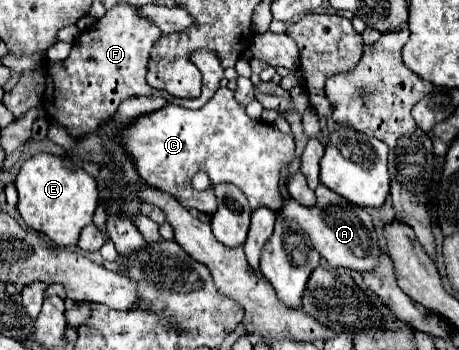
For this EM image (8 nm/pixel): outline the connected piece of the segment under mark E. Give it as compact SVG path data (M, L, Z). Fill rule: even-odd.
M34 154L22 164L16 176L16 188L18 212L24 222L30 228L46 234L58 246L74 246L82 228L86 224L92 224L92 216L98 206L96 180L68 158Z

